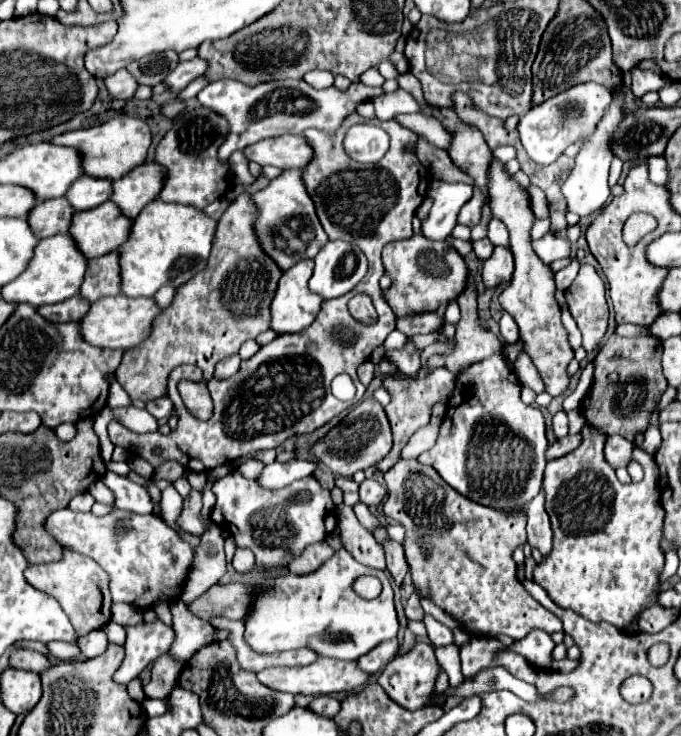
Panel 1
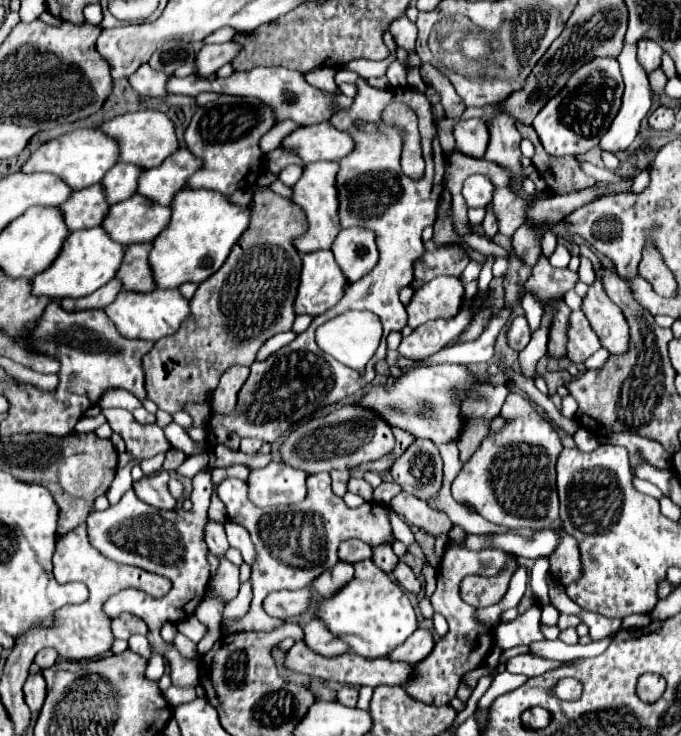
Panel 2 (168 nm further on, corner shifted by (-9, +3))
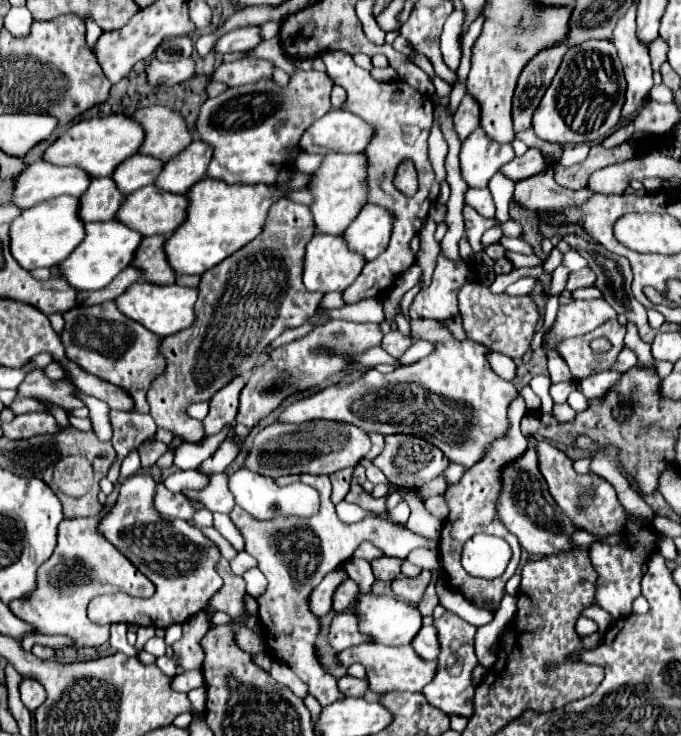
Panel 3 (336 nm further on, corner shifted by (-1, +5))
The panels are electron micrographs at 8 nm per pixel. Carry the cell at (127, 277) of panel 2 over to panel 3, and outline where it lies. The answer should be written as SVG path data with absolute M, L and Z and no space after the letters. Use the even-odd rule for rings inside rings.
M151 235L141 241L141 247L137 249L133 265L143 271L143 279L157 285L171 285L177 279L177 273L169 267L169 261L165 261L165 251L161 251L167 237Z

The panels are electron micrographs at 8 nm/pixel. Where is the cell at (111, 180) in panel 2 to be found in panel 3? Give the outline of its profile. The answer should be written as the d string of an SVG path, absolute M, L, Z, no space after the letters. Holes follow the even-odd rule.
M133 155L129 159L125 159L125 163L121 163L115 173L113 173L113 179L119 187L121 193L129 195L129 193L135 193L137 189L145 187L145 185L151 185L157 175L161 173L161 167L165 163L161 159L153 159L151 155Z

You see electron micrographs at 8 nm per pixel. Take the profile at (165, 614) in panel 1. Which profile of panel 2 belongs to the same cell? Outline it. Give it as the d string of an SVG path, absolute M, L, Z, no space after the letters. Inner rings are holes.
M177 632L173 644L179 650L180 654L187 659L193 660L197 647L191 640L187 639L183 634Z

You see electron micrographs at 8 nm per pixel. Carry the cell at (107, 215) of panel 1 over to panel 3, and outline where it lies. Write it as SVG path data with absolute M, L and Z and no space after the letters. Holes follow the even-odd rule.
M155 185L143 187L133 195L127 195L117 219L141 235L171 235L185 219L185 195L173 195L161 191Z

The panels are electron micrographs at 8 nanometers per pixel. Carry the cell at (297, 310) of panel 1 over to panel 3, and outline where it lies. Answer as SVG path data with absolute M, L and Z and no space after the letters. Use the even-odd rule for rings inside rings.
M315 233L311 243L307 245L307 255L305 255L305 271L303 271L303 283L309 291L345 291L357 275L361 273L361 267L365 265L365 257L361 253L349 251L343 235L321 235Z

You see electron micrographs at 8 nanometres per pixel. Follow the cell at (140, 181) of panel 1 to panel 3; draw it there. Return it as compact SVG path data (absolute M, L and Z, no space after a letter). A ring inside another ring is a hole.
M193 141L181 155L165 163L155 185L163 191L183 195L185 191L189 191L189 187L193 187L193 183L205 177L211 157L213 147L203 141Z

